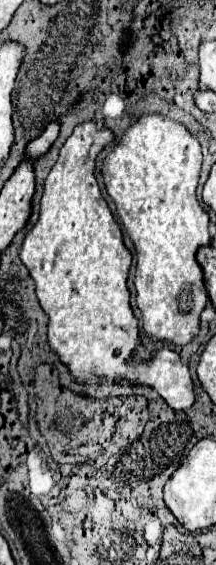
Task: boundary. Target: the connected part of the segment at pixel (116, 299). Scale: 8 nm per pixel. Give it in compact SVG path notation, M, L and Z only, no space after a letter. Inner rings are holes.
M95 121L75 127L71 137L61 147L53 169L43 181L39 219L33 225L33 229L27 231L19 257L23 265L29 269L29 275L33 277L35 295L49 317L47 325L49 347L59 355L61 363L69 369L71 379L75 383L129 383L129 385L151 387L171 409L181 411L193 405L195 395L189 367L181 361L181 357L175 351L163 347L149 361L131 365L135 359L135 351L141 343L139 325L129 307L127 275L131 267L131 253L123 243L119 225L115 223L107 201L101 199L97 179L93 177L95 159L99 151L111 141L113 133L105 127L97 129Z

